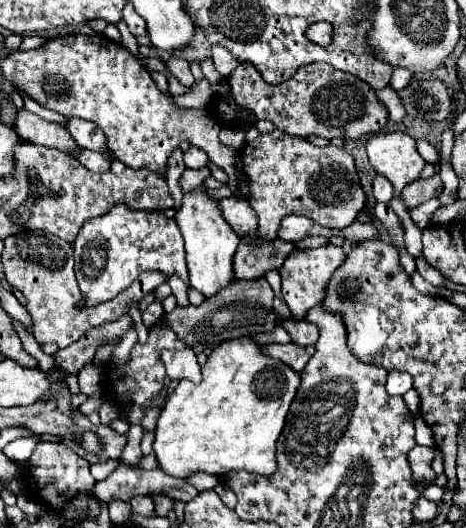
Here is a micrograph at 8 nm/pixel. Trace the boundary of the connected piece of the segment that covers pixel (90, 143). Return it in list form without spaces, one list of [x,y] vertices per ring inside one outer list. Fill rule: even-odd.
[[[73,117],[73,119],[65,121],[65,127],[73,135],[77,145],[87,147],[87,149],[97,149],[97,151],[109,151],[103,131],[97,129],[97,125],[93,125],[91,121]]]

